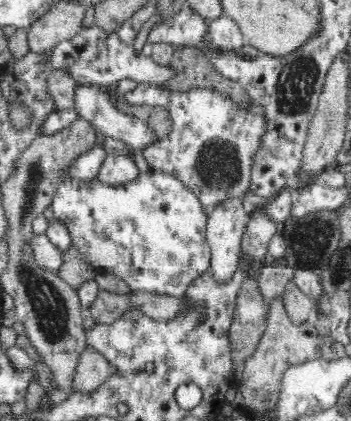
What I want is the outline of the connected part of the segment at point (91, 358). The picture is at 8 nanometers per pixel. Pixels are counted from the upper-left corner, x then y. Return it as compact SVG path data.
M86 349L79 357L71 381L72 392L90 393L112 373L110 364L95 351Z

